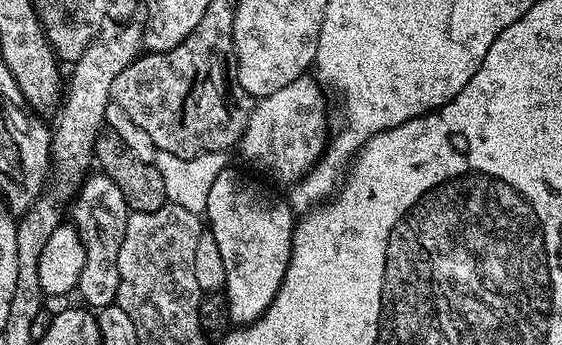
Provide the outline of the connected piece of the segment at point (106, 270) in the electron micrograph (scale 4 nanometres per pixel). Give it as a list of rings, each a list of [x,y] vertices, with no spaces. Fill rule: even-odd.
[[[96,171],[84,178],[74,200],[70,205],[70,221],[80,233],[84,244],[84,262],[82,275],[78,279],[76,289],[85,306],[89,310],[99,311],[107,305],[116,304],[118,295],[118,251],[122,247],[122,239],[126,235],[129,207],[126,199],[122,199],[122,191],[109,177]]]

